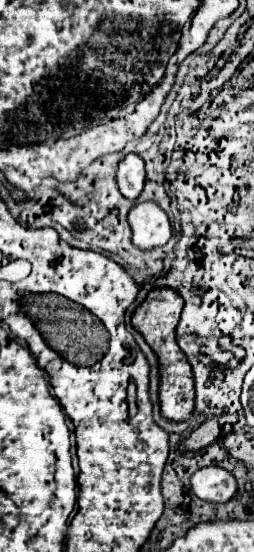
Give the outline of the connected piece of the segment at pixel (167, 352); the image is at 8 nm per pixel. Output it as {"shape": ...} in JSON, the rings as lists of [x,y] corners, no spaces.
{"shape":[[[154,288],[148,292],[146,300],[136,308],[132,316],[132,326],[144,336],[148,346],[156,352],[160,362],[160,408],[162,416],[170,420],[186,420],[194,410],[194,380],[190,364],[184,352],[176,344],[176,324],[182,312],[182,298],[172,288]]]}

